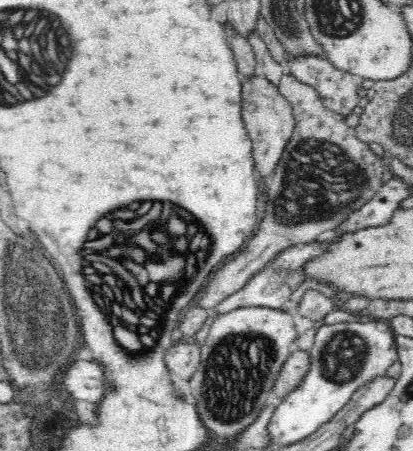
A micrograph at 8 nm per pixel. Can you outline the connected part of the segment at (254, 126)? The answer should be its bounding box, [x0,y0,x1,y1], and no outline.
[240,73,294,177]

